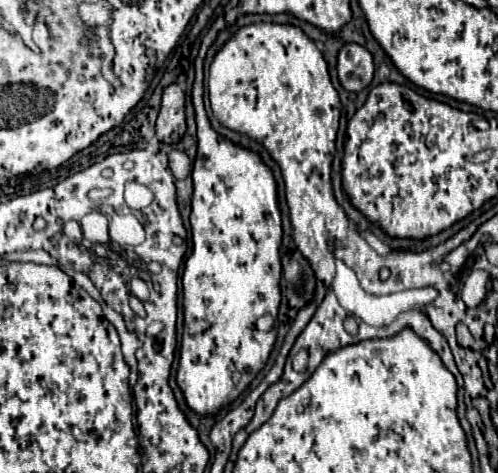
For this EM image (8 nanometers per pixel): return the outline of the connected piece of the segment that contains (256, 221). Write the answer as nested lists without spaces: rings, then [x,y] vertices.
[[[193,93],[195,121],[197,121],[197,159],[193,163],[193,197],[191,197],[190,235],[193,253],[184,263],[181,278],[185,327],[181,339],[181,355],[177,369],[177,385],[181,387],[187,405],[199,415],[217,413],[223,405],[237,399],[243,389],[265,367],[275,337],[275,331],[259,333],[255,321],[263,315],[277,317],[281,303],[281,213],[277,205],[277,183],[273,171],[261,161],[257,153],[237,147],[219,137],[207,119],[201,93]]]

